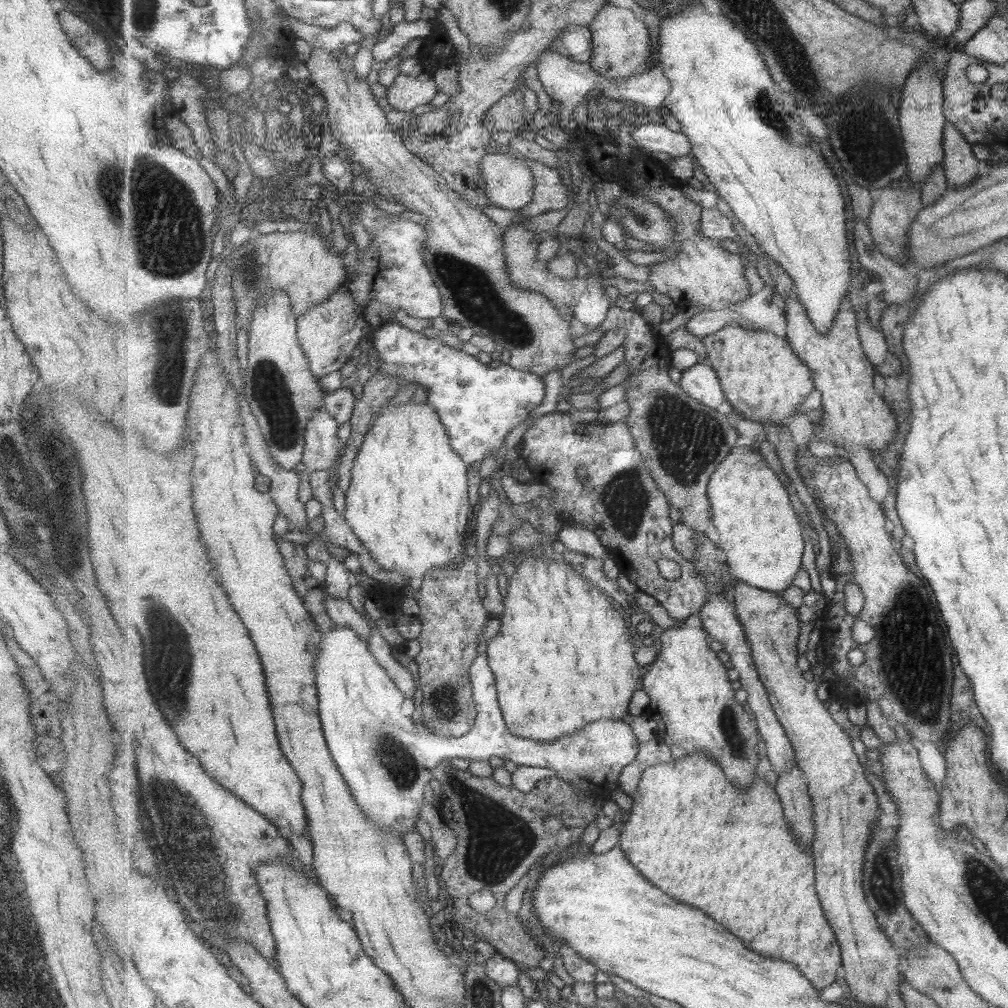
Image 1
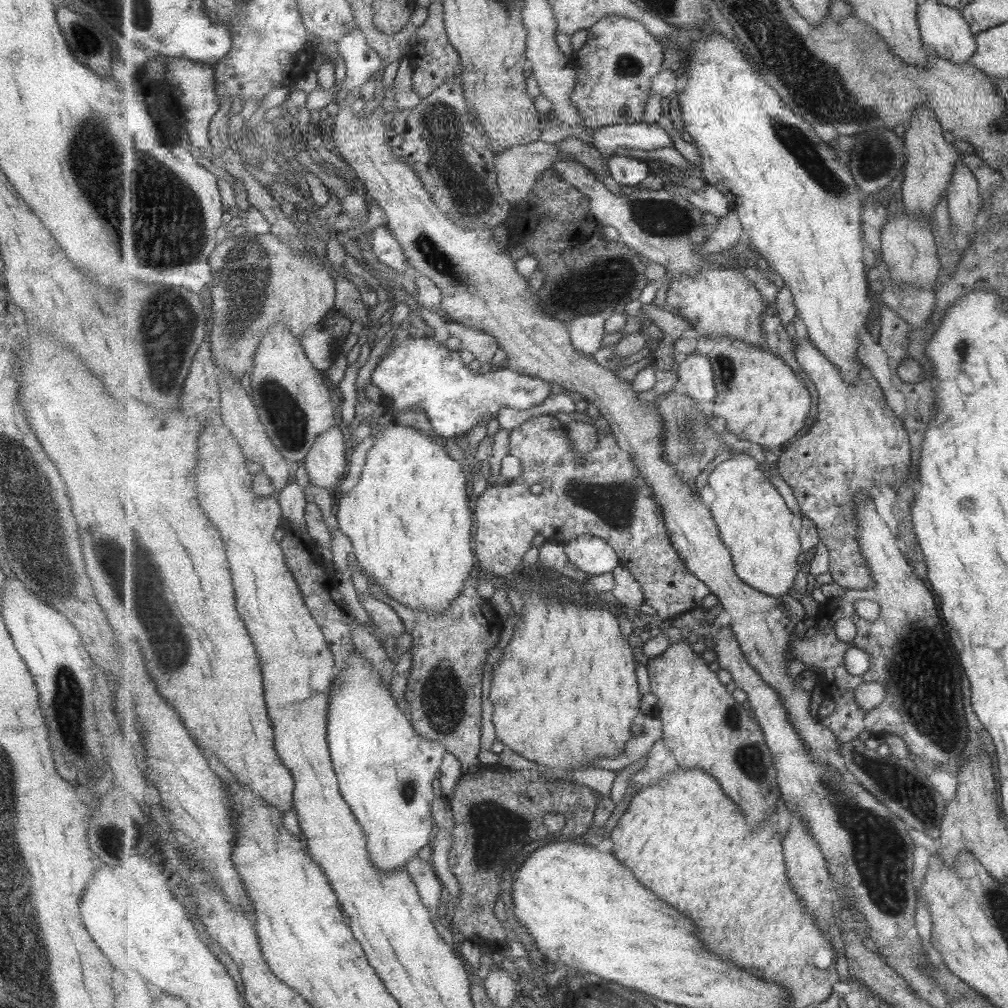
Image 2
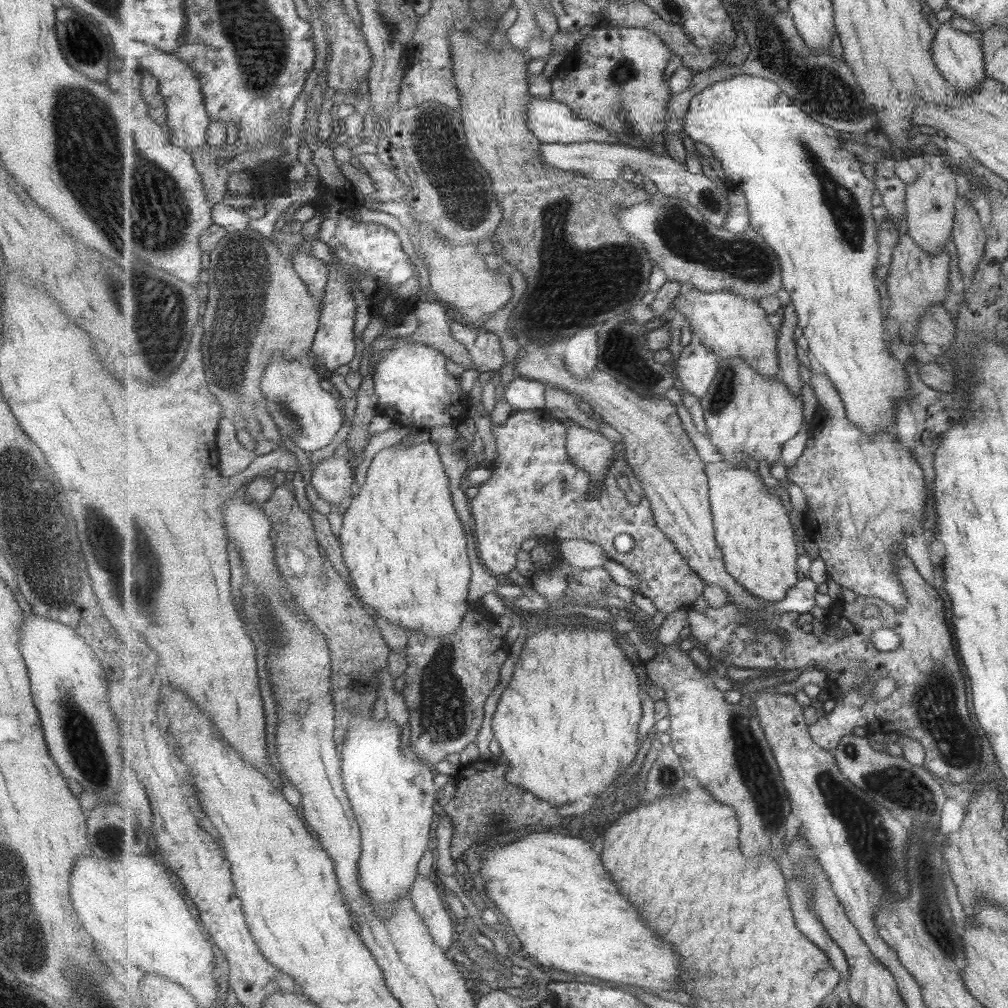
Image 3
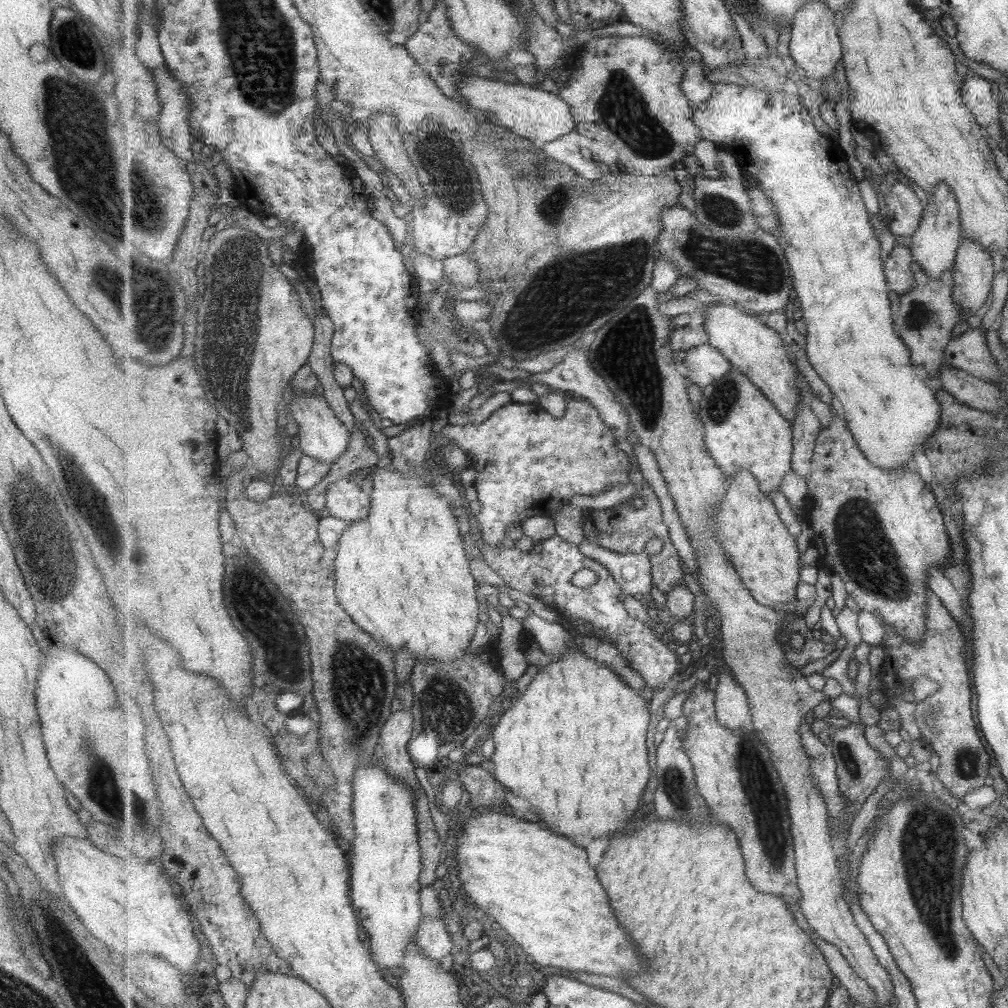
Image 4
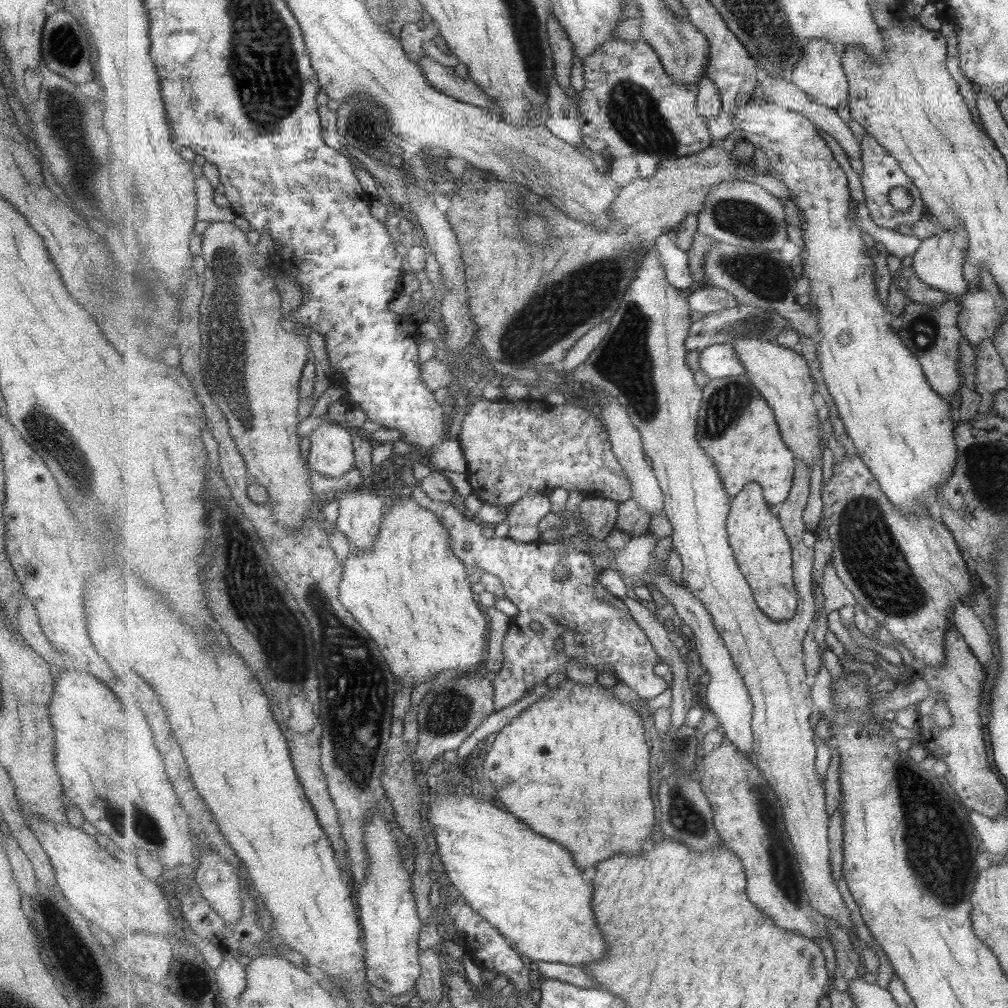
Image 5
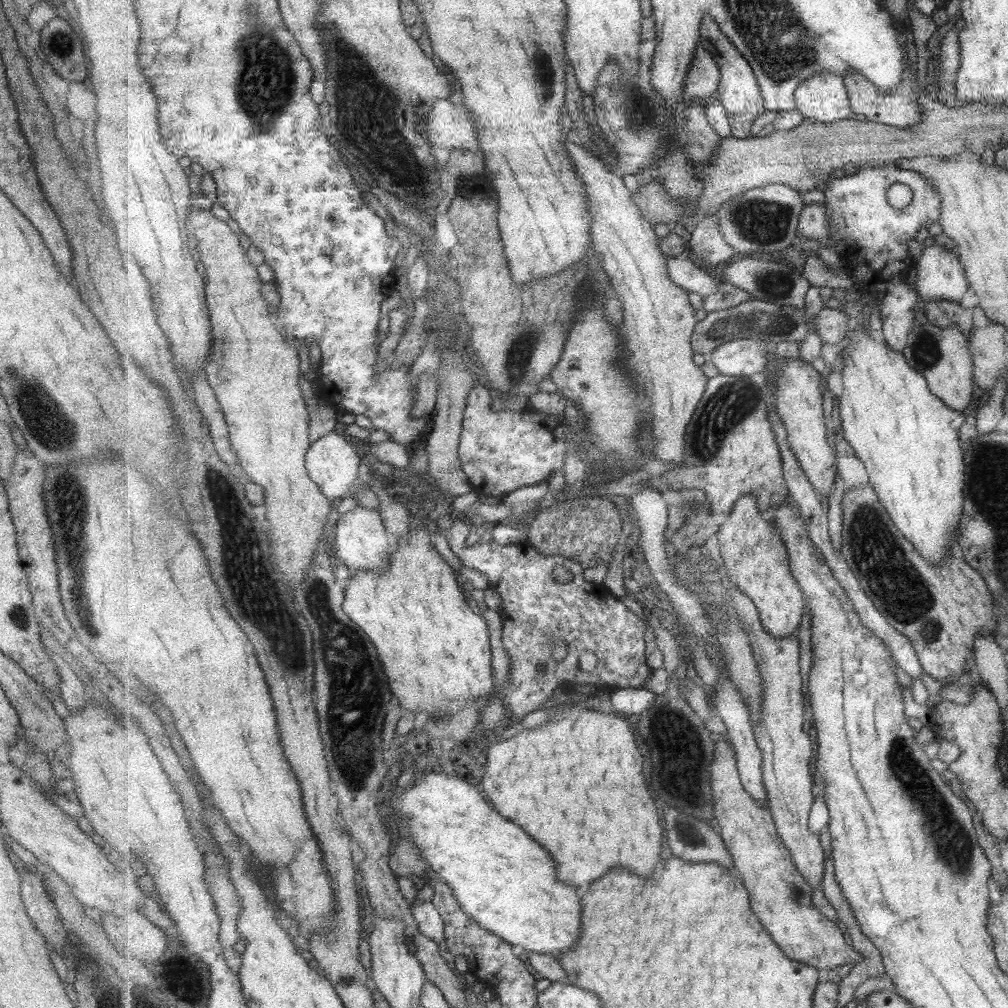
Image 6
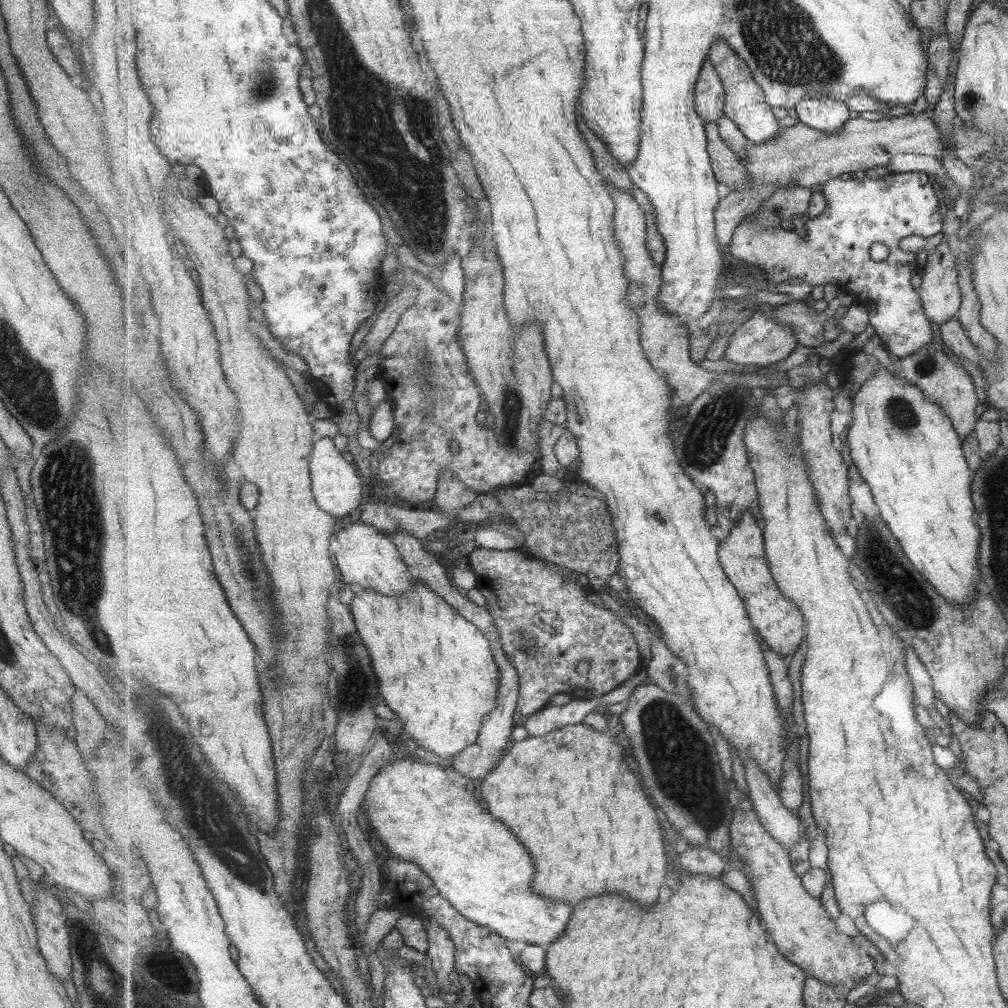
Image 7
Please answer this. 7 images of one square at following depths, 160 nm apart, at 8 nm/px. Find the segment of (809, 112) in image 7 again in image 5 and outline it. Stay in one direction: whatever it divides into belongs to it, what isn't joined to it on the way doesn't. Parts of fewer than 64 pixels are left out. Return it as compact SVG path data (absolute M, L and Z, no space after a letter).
M812 38L804 48L804 55L791 74L791 82L809 94L809 99L831 109L843 107L850 101L850 83L842 63L841 50L827 38Z

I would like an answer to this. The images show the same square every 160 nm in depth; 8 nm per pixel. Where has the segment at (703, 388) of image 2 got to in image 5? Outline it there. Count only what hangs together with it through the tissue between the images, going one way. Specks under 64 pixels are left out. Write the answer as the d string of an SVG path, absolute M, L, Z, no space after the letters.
M731 342L708 346L700 354L700 368L711 380L746 375L747 369L743 361L737 358L737 352Z

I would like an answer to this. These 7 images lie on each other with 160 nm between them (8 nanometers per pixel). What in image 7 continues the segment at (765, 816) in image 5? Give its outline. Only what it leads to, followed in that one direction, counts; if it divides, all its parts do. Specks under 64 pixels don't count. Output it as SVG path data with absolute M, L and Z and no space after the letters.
M729 782L728 791L734 810L730 829L732 849L741 860L742 864L738 866L751 880L760 918L774 936L778 949L810 976L829 986L851 985L870 974L876 974L875 958L855 944L853 937L839 931L839 926L831 919L825 906L809 894L802 875L795 872L790 851L767 832L751 798L739 791L734 782Z

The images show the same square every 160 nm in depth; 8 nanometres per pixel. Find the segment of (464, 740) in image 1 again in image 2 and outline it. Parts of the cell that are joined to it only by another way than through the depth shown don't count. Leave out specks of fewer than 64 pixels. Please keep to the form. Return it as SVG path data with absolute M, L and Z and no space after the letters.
M357 650L348 658L348 668L342 676L342 682L339 685L333 683L329 720L330 751L340 790L367 834L370 858L382 872L406 866L423 850L423 846L431 842L435 833L433 805L436 797L433 782L439 774L446 746L441 742L423 738L414 729L412 719L399 709L390 689L387 689L376 673L376 668Z

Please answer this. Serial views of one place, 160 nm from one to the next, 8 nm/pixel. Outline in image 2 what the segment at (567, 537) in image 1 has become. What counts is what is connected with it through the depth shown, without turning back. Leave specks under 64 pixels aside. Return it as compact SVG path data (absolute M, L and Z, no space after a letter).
M584 534L563 544L569 561L581 572L600 576L613 573L620 566L619 556L613 547L592 534Z

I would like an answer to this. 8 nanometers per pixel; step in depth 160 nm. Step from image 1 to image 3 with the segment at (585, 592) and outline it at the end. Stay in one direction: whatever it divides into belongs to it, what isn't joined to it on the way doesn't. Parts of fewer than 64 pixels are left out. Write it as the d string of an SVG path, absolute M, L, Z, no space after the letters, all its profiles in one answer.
M546 622L539 632L525 641L515 665L513 677L499 699L491 725L493 738L499 742L501 752L510 766L510 772L506 774L506 778L515 786L530 790L535 796L551 802L551 804L557 804L557 806L571 804L571 802L577 802L589 794L595 794L599 798L601 794L605 794L609 790L611 784L615 784L624 776L637 760L637 752L641 748L639 724L643 718L643 696L641 696L637 673L635 673L631 661L623 653L617 639L615 634L608 629L594 630L565 622Z

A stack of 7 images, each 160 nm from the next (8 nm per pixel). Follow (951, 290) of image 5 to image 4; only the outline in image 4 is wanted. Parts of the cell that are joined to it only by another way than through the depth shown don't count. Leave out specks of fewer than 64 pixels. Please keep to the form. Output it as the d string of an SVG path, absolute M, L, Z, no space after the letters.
M940 182L932 194L928 195L928 203L923 210L923 221L919 230L912 236L911 250L914 262L922 266L931 279L940 278L945 272L952 272L954 260L957 256L959 242L959 216L954 193L945 182Z

